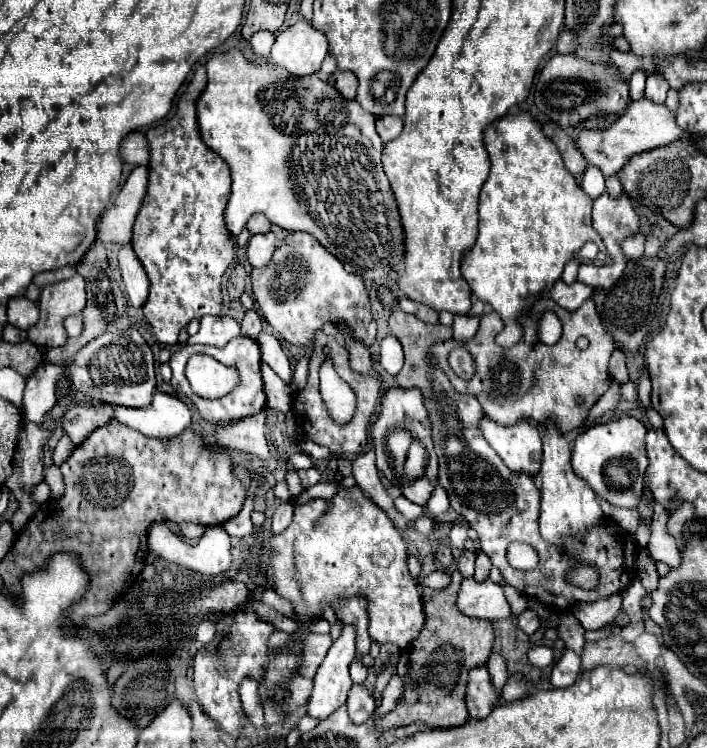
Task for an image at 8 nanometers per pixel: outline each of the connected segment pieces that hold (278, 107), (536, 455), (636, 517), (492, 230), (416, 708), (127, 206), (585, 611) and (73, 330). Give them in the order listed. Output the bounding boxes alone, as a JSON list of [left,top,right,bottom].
[[198,49,404,281],[478,415,542,475],[600,501,642,533],[462,111,604,345],[378,569,494,731],[96,167,148,245],[574,595,622,629],[64,315,82,337]]

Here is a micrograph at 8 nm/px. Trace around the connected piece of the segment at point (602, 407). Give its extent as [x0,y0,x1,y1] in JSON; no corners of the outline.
[588,381,620,425]

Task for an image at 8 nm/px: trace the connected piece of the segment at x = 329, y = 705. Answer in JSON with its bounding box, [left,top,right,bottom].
[306,625,356,721]

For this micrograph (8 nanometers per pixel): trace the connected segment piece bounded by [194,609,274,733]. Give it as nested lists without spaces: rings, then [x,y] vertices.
[[[242,609],[238,613],[222,615],[216,629],[216,639],[220,639],[220,647],[202,649],[194,657],[194,691],[204,711],[220,723],[222,731],[240,731],[244,727],[242,721],[246,715],[238,699],[238,687],[244,677],[254,677],[256,681],[262,681],[262,667],[268,661],[268,637],[274,627],[256,619],[252,609]]]

